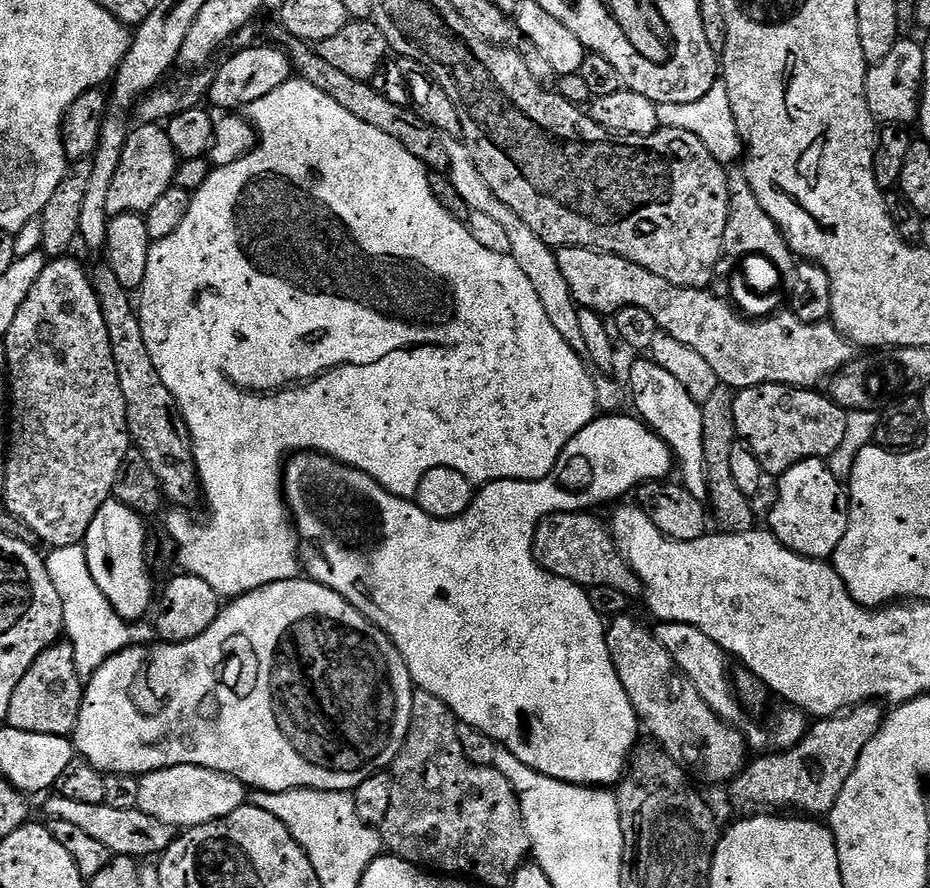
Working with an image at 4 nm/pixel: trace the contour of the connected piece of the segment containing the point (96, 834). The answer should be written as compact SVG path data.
M52 794L47 797L44 804L45 817L48 820L58 822L71 822L74 826L80 827L84 833L92 835L97 842L102 842L106 850L112 856L140 856L159 857L176 840L178 829L170 826L166 822L158 822L158 818L150 818L140 808L135 807L130 810L114 810L114 806L99 804L90 806L86 802L73 802L70 798Z

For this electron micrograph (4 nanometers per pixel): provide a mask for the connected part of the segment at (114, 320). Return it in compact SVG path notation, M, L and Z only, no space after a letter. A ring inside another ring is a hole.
M100 262L97 266L96 272L91 273L92 285L94 290L98 294L98 302L102 306L102 318L106 318L106 334L110 334L110 354L114 354L114 367L118 370L118 383L122 386L122 398L126 398L126 418L128 419L128 432L132 435L132 443L134 445L135 451L141 452L146 458L146 462L150 462L150 470L154 472L154 478L160 483L161 490L164 491L165 501L174 503L176 506L192 506L195 500L199 501L201 499L202 493L200 490L200 478L196 475L196 463L192 460L192 439L188 433L188 427L186 422L182 418L180 413L180 407L178 402L174 398L174 394L170 394L170 390L166 390L166 382L162 382L162 378L158 378L158 370L154 370L154 361L150 359L150 350L146 350L146 338L142 338L142 326L140 325L140 313L138 311L137 305L134 303L133 297L126 291L122 286L122 282L118 282L118 277L114 274L114 270L110 270L107 263Z

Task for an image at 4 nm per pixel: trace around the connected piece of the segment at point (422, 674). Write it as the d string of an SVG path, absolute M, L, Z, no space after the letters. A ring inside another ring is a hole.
M600 414L592 420L581 432L574 434L562 450L554 470L541 480L495 480L493 484L485 484L472 497L472 505L464 513L453 520L430 518L426 510L422 510L412 500L404 500L401 496L390 494L370 474L357 468L351 468L333 456L323 456L321 452L298 452L287 457L282 468L282 491L284 502L298 537L298 551L302 561L303 571L307 579L318 582L334 594L342 594L354 610L368 619L380 629L388 641L396 647L398 654L406 662L412 675L412 683L419 691L428 692L434 698L443 702L454 713L457 721L474 726L474 730L482 730L501 748L505 748L518 758L519 762L536 770L538 774L548 775L552 779L564 783L589 786L612 786L623 777L632 749L638 743L636 728L638 717L618 674L614 670L612 655L608 649L605 621L600 621L596 608L587 591L580 585L570 582L561 576L555 576L545 570L532 553L534 538L538 526L548 516L556 512L588 512L596 510L599 504L608 504L619 496L635 493L642 484L653 480L664 480L667 472L674 468L673 451L660 437L635 415Z

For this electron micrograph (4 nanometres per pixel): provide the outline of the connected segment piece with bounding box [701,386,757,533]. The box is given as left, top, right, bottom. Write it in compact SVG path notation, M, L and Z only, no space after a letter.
M721 386L706 398L702 405L702 434L705 436L705 474L709 484L711 515L721 524L725 533L751 532L757 527L756 512L752 509L753 501L742 490L738 490L734 482L734 470L730 466L730 454L738 446L736 427L734 426L734 402L736 397L733 389Z

